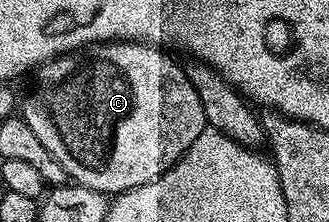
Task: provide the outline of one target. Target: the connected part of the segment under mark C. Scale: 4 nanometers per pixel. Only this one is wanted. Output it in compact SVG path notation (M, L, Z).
M105 40L102 44L88 44L86 48L77 48L74 52L64 52L56 56L54 60L48 60L46 64L34 69L35 85L31 93L21 100L21 115L23 120L37 134L41 146L61 162L61 166L67 171L68 177L74 183L81 184L85 188L92 188L104 194L118 194L128 192L137 186L145 186L145 182L153 182L161 174L165 174L178 160L197 142L197 138L203 129L208 127L205 118L205 110L201 110L201 98L197 98L197 90L193 90L193 82L183 73L182 67L174 64L167 56L168 53L162 47L153 44L140 44L138 40Z

